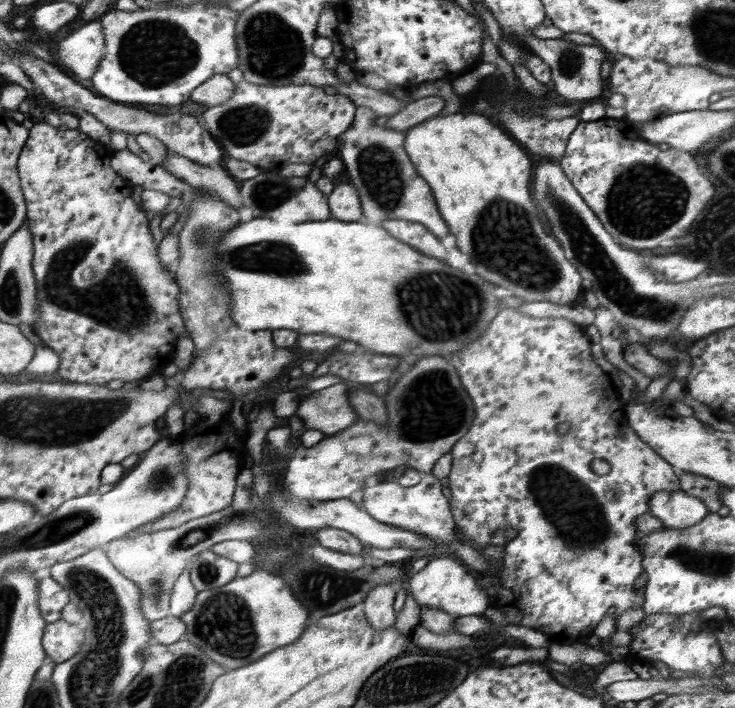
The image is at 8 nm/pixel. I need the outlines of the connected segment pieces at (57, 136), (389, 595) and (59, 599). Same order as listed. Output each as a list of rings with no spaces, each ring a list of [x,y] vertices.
[[[40,121],[34,125],[30,125],[29,135],[26,140],[26,144],[24,144],[24,148],[22,148],[22,152],[20,153],[17,169],[21,182],[21,189],[23,190],[24,200],[27,206],[27,218],[30,221],[30,231],[32,231],[32,250],[33,250],[33,277],[34,283],[37,284],[37,294],[36,298],[38,300],[38,306],[40,306],[39,318],[32,325],[33,329],[36,333],[36,336],[42,340],[42,344],[45,347],[51,348],[58,357],[60,357],[59,369],[57,370],[58,374],[62,376],[62,380],[64,382],[70,383],[84,383],[84,384],[93,384],[93,385],[106,385],[110,380],[122,380],[126,382],[132,381],[142,381],[145,380],[150,375],[154,375],[157,371],[165,368],[166,365],[172,363],[174,360],[174,346],[180,336],[184,336],[186,334],[186,328],[184,325],[184,320],[180,315],[180,301],[178,298],[181,294],[180,286],[176,281],[175,273],[170,270],[169,266],[163,266],[161,260],[159,259],[159,248],[154,243],[154,236],[150,231],[150,223],[148,221],[148,215],[146,214],[146,210],[144,210],[140,203],[130,200],[130,196],[133,192],[133,185],[128,184],[123,180],[123,178],[114,172],[114,169],[111,168],[111,163],[109,161],[109,157],[113,154],[113,151],[109,147],[101,147],[100,144],[95,141],[91,136],[88,136],[85,132],[82,132],[80,129],[70,129],[70,130],[60,130],[44,121]]]
[[[376,584],[363,600],[366,620],[374,630],[386,630],[395,623],[397,612],[393,608],[397,584]]]
[[[51,576],[38,580],[38,608],[46,623],[60,619],[62,608],[68,603],[68,591]]]

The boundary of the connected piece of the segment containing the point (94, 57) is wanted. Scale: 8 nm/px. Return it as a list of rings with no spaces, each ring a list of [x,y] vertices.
[[[92,21],[58,42],[54,58],[66,66],[79,82],[88,84],[104,56],[105,42],[102,24]]]

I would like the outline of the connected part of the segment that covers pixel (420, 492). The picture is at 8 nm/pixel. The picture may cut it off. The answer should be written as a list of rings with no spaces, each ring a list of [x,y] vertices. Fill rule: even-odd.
[[[423,473],[418,484],[403,487],[397,482],[373,481],[363,490],[364,510],[374,517],[378,522],[387,525],[400,527],[404,530],[423,535],[432,542],[438,542],[450,555],[453,555],[460,562],[467,563],[469,570],[473,573],[483,573],[486,571],[486,560],[478,550],[460,543],[454,528],[455,520],[452,516],[448,499],[442,493],[440,479],[432,473]]]

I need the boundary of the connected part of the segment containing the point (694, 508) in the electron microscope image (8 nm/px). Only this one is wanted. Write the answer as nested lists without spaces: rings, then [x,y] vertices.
[[[660,490],[652,494],[649,505],[649,514],[662,520],[670,529],[690,528],[711,513],[706,503],[699,498],[684,494],[681,490],[674,490],[671,493]]]

